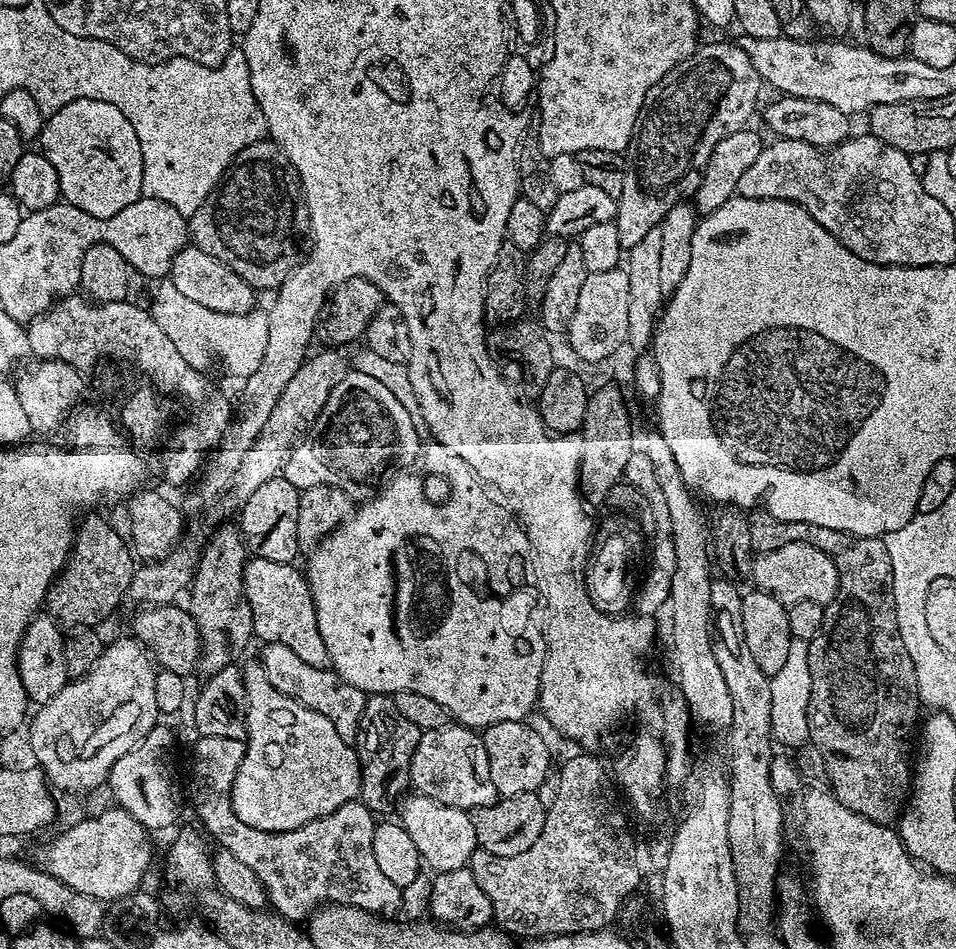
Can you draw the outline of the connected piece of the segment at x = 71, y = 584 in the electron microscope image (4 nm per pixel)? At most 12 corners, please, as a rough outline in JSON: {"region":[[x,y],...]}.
{"region":[[100,516],[77,523],[47,615],[99,626],[138,567]]}

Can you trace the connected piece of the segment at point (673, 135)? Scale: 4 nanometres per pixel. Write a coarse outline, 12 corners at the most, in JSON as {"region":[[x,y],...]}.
{"region":[[701,43],[646,90],[614,227],[642,242],[695,197],[762,81]]}

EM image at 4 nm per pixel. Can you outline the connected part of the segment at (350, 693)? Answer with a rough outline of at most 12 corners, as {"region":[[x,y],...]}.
{"region":[[264,644],[258,663],[274,690],[334,718],[355,741],[366,693],[331,667],[306,666]]}

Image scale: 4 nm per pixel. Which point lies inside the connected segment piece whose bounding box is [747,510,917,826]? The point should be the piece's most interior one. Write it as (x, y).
(860, 715)

